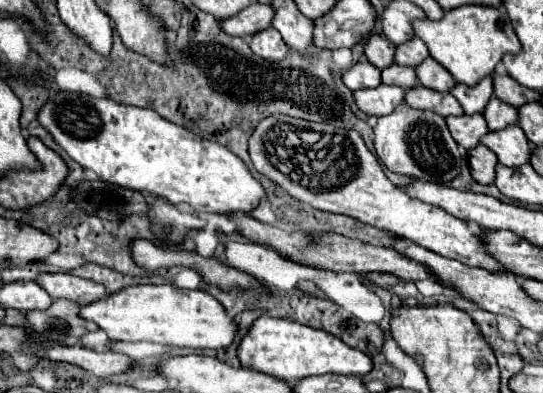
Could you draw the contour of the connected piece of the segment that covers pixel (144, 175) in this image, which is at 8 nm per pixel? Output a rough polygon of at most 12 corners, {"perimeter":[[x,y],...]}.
{"perimeter":[[70,91],[38,115],[84,169],[198,213],[266,197],[220,143]]}

